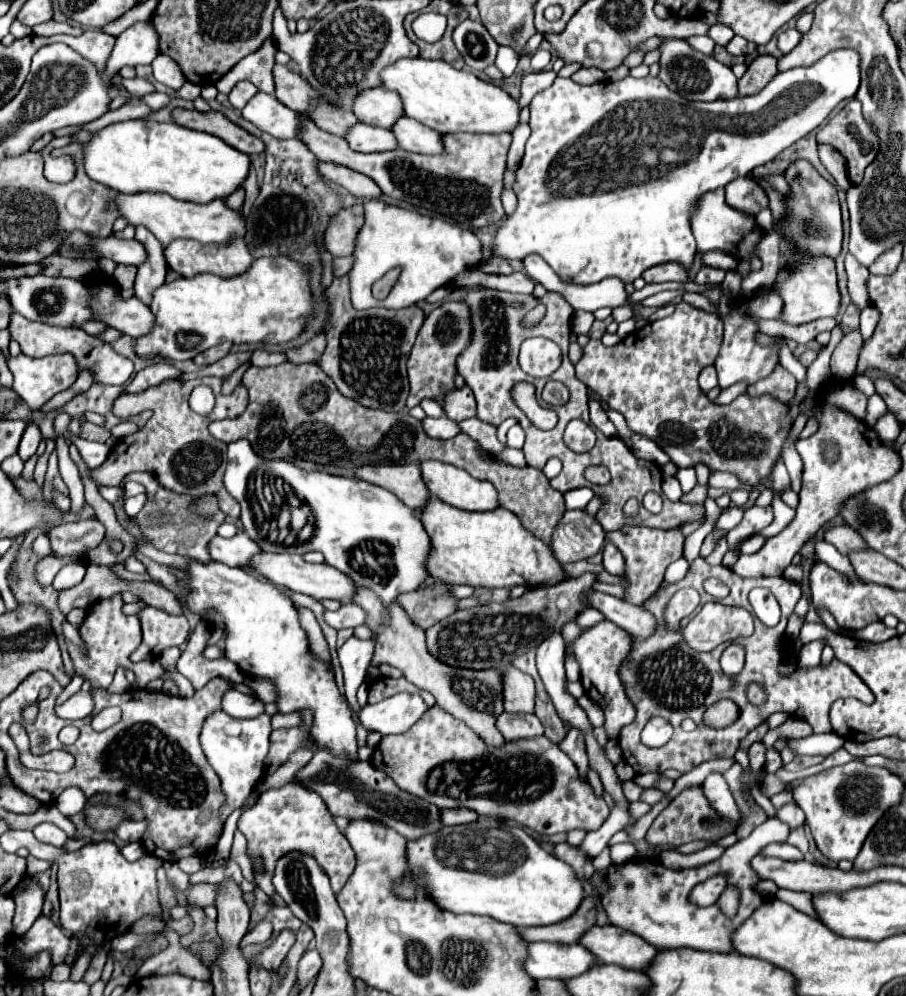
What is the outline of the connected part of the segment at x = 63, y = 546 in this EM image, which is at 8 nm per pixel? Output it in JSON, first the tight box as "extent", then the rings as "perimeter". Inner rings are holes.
{"extent":[47,519,104,556],"perimeter":[[[84,519],[80,523],[64,523],[50,529],[47,534],[51,548],[58,556],[84,555],[96,547],[104,537],[104,525],[96,519]]]}

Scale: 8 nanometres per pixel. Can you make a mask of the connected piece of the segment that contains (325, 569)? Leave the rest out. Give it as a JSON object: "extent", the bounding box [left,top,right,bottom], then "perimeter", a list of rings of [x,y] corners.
{"extent":[252,553,358,605],"perimeter":[[[260,553],[260,555],[254,557],[252,567],[260,575],[264,575],[266,579],[270,579],[272,583],[288,587],[290,591],[296,591],[296,593],[310,595],[316,601],[336,599],[336,601],[340,601],[340,603],[346,605],[346,603],[350,603],[350,597],[354,597],[354,591],[358,591],[358,585],[354,585],[354,581],[350,581],[350,577],[346,577],[342,571],[338,571],[338,569],[326,565],[326,563],[322,563],[322,565],[306,563],[300,555],[290,555],[290,553],[282,553],[282,555]]]}

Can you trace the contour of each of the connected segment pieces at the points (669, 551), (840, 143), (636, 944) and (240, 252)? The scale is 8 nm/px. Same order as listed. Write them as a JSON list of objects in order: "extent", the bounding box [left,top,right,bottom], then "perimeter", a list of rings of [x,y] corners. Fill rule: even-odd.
[{"extent":[606,523,684,605],"perimeter":[[[628,523],[628,525],[622,527],[622,531],[606,533],[606,537],[622,551],[622,555],[626,559],[626,575],[624,577],[630,581],[630,585],[626,587],[624,601],[634,603],[634,605],[642,605],[658,589],[658,585],[662,583],[668,565],[682,557],[684,537],[682,537],[680,529],[660,531],[660,529],[636,527],[636,525]]]},{"extent":[816,99,878,185],"perimeter":[[[856,99],[848,101],[846,107],[818,131],[816,139],[818,143],[832,145],[846,157],[848,175],[854,185],[862,181],[864,169],[874,161],[878,151],[878,139],[868,121],[864,121],[860,103]],[[864,143],[866,151],[862,147]]]},{"extent":[580,925,658,971],"perimeter":[[[596,925],[582,937],[580,943],[604,965],[618,965],[638,971],[646,971],[658,953],[658,947],[646,943],[630,931],[618,929],[616,925]]]},{"extent":[166,239,252,277],"perimeter":[[[178,239],[166,247],[168,265],[182,277],[194,277],[198,273],[214,273],[218,277],[236,277],[246,273],[252,265],[252,255],[244,241],[232,241],[230,245],[200,245],[192,239]]]}]

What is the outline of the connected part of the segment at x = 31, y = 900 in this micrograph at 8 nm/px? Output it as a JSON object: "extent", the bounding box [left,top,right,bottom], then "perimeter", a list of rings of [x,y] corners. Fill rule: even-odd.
{"extent":[12,877,44,935],"perimeter":[[[26,877],[24,879],[24,889],[20,893],[14,893],[12,899],[16,903],[16,911],[14,911],[14,919],[12,919],[14,933],[22,935],[30,929],[30,925],[42,913],[44,891],[34,877]]]}

